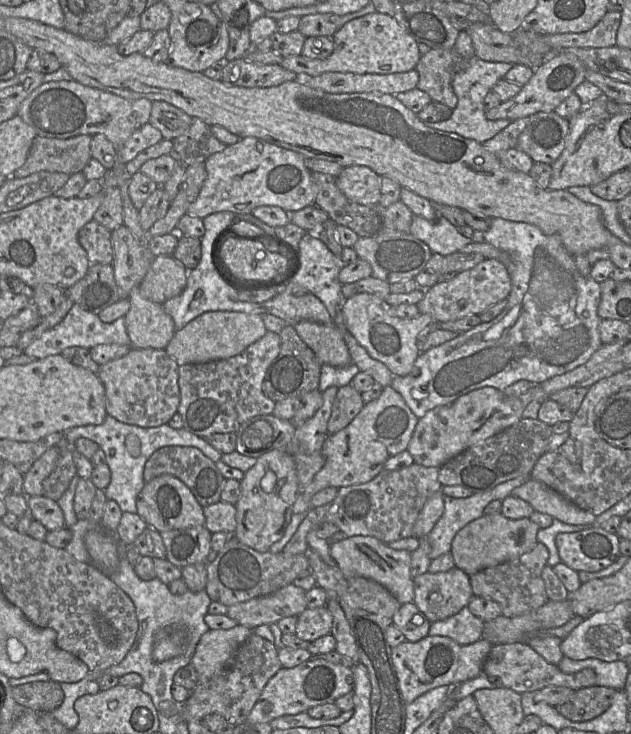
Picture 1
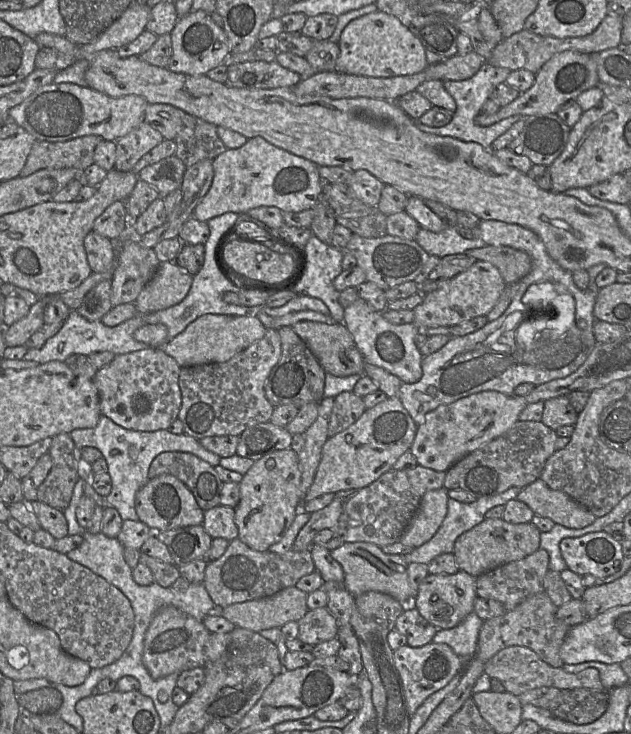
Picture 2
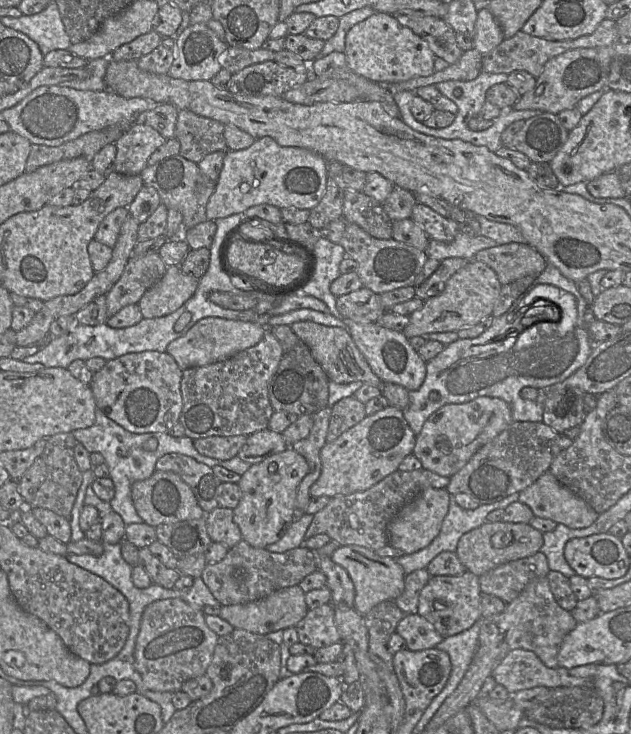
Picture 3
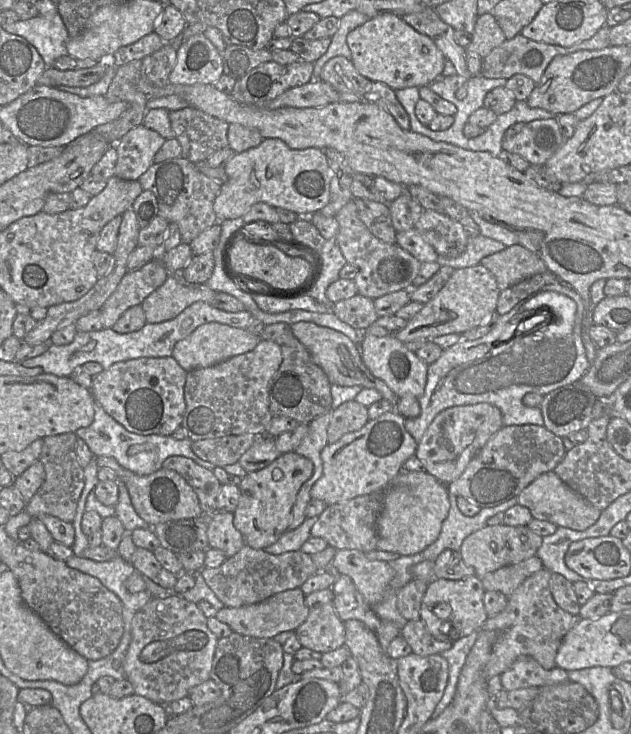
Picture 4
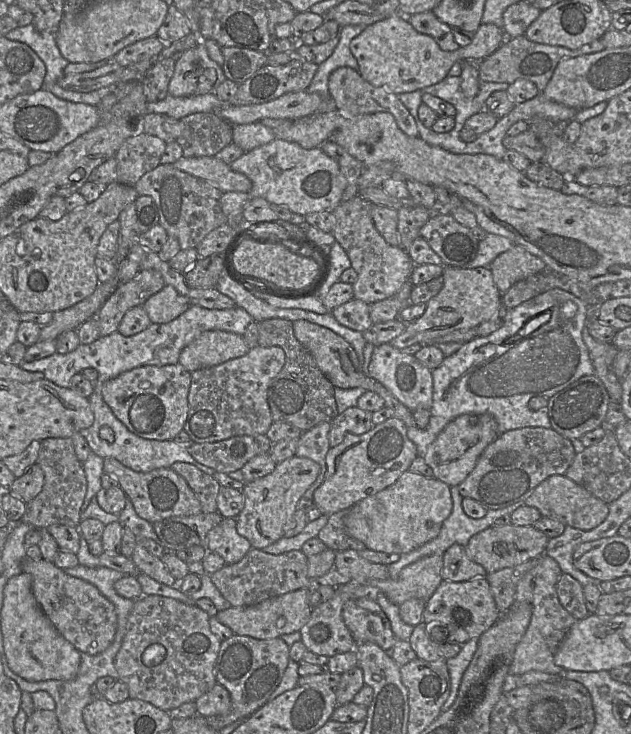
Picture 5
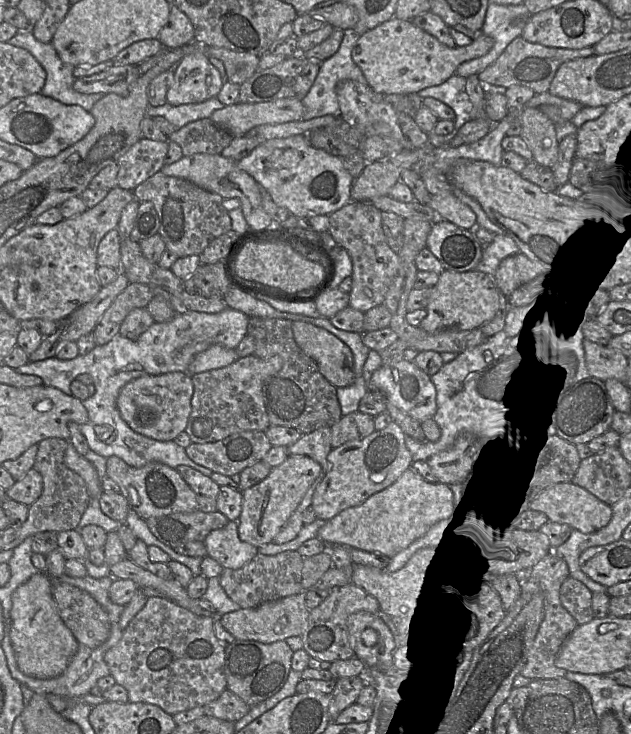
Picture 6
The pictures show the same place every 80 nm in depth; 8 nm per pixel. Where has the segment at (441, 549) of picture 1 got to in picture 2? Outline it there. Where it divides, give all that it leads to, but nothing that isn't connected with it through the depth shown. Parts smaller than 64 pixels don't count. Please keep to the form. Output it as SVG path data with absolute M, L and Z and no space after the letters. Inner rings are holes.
M511 487L491 497L477 498L472 503L461 503L452 498L447 501L447 514L435 535L403 555L407 564L429 564L436 556L453 553L456 539L464 532L486 519L485 514L495 506L504 506L509 500L515 500L523 488Z

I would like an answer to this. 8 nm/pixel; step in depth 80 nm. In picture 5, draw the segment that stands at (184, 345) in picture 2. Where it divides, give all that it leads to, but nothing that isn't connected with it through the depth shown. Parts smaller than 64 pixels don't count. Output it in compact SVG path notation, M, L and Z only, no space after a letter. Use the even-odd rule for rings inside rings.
M222 330L205 331L181 351L178 362L193 372L241 357L249 350L239 334Z

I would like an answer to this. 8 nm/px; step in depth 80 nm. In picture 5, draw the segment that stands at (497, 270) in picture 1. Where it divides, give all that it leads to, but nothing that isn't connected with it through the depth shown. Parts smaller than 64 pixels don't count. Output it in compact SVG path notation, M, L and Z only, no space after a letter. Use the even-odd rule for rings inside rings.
M444 265L443 287L426 303L424 314L415 322L406 324L405 330L390 344L402 350L413 344L432 343L436 338L457 330L476 329L479 325L499 316L502 293L496 286L490 267L473 269Z

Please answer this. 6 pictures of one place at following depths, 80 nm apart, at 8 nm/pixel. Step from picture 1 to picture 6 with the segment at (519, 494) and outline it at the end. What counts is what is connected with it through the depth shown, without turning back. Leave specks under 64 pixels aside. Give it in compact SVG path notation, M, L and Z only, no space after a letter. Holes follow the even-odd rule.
M571 481L558 482L543 488L527 502L527 506L544 513L548 521L565 523L585 534L605 526L612 515L610 505Z

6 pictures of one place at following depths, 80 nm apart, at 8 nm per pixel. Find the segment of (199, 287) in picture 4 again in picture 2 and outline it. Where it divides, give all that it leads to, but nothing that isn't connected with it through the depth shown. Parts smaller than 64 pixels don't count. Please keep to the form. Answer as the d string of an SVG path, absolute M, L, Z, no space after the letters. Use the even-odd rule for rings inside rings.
M175 261L160 262L156 273L134 302L137 312L140 314L156 312L180 303L188 294L192 281L193 275L181 269Z

